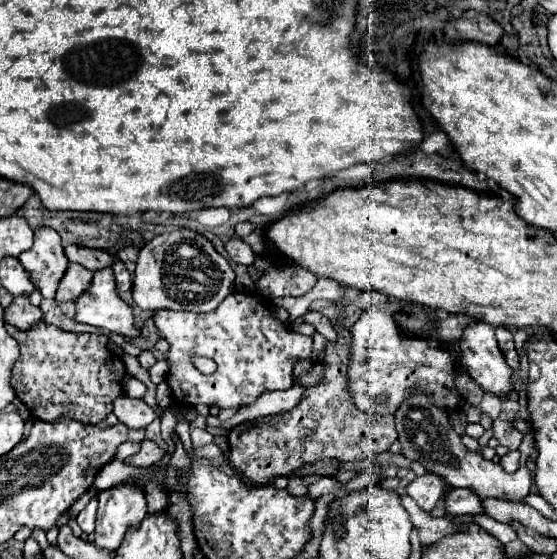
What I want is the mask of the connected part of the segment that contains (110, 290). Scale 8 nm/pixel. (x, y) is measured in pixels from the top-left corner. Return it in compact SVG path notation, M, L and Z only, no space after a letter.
M112 268L94 272L90 290L86 290L82 298L76 298L74 320L124 336L138 334L132 326L130 306L126 306L126 302L122 302L116 294L116 278Z

